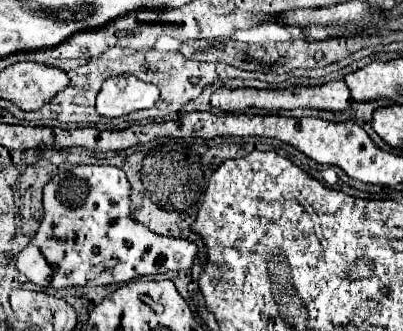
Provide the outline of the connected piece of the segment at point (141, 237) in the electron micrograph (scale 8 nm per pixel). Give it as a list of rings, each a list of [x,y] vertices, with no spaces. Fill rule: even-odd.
[[[77,165],[57,173],[43,187],[43,219],[31,243],[17,255],[17,269],[39,287],[73,287],[73,285],[109,285],[127,283],[137,277],[167,271],[189,269],[197,255],[197,245],[187,239],[163,237],[151,233],[137,221],[129,219],[131,199],[129,181],[119,167],[113,165]]]

